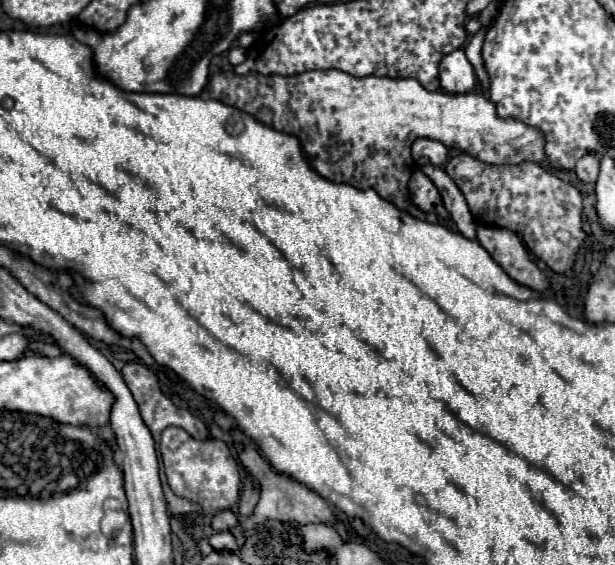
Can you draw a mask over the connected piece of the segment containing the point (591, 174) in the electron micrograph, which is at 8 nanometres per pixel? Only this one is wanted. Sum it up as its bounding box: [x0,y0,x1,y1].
[575,153,599,183]

